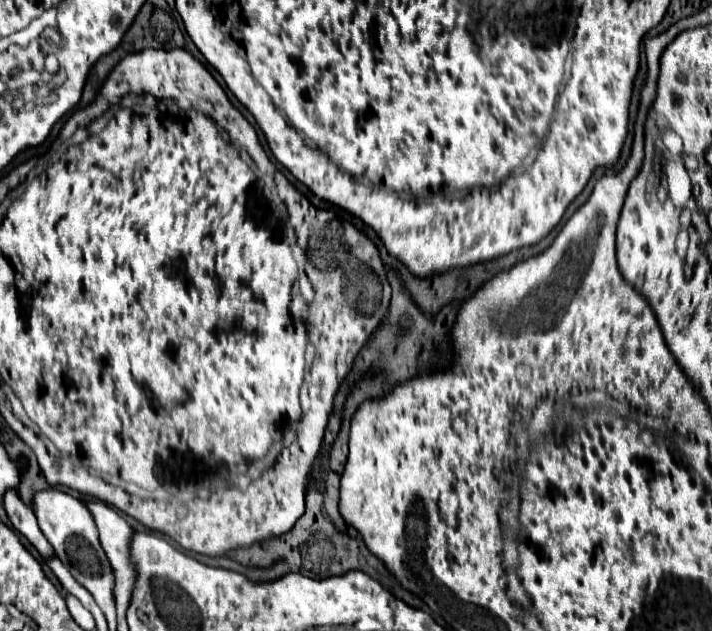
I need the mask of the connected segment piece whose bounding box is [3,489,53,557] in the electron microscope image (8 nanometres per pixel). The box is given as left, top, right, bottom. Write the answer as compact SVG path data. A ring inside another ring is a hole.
M15 489L7 491L7 495L3 495L3 509L5 509L11 525L13 525L21 535L25 535L25 537L31 541L31 545L33 545L43 557L53 557L53 549L51 549L51 545L47 543L47 539L43 537L43 533L41 533L41 529L39 529L39 525L37 525L37 519L35 519L35 515L33 515L33 511L31 511L31 507L27 507L27 505L19 499L19 495L17 495Z

